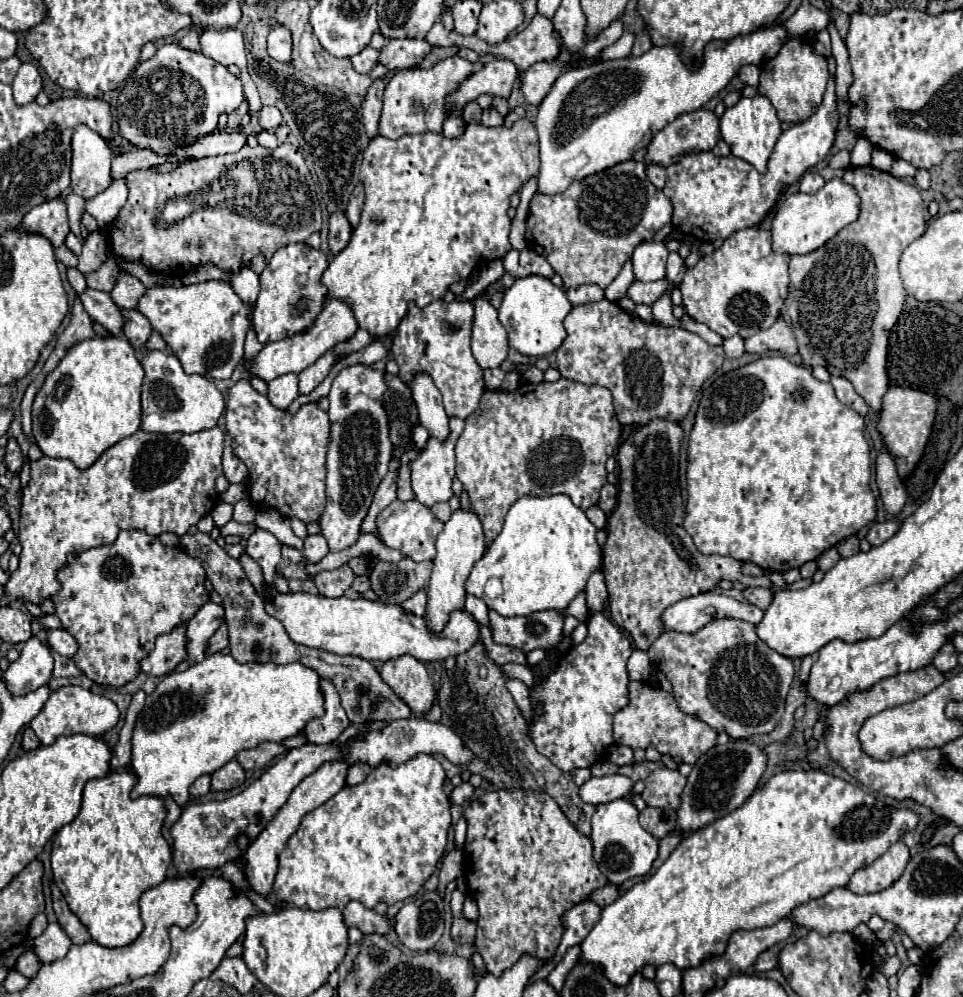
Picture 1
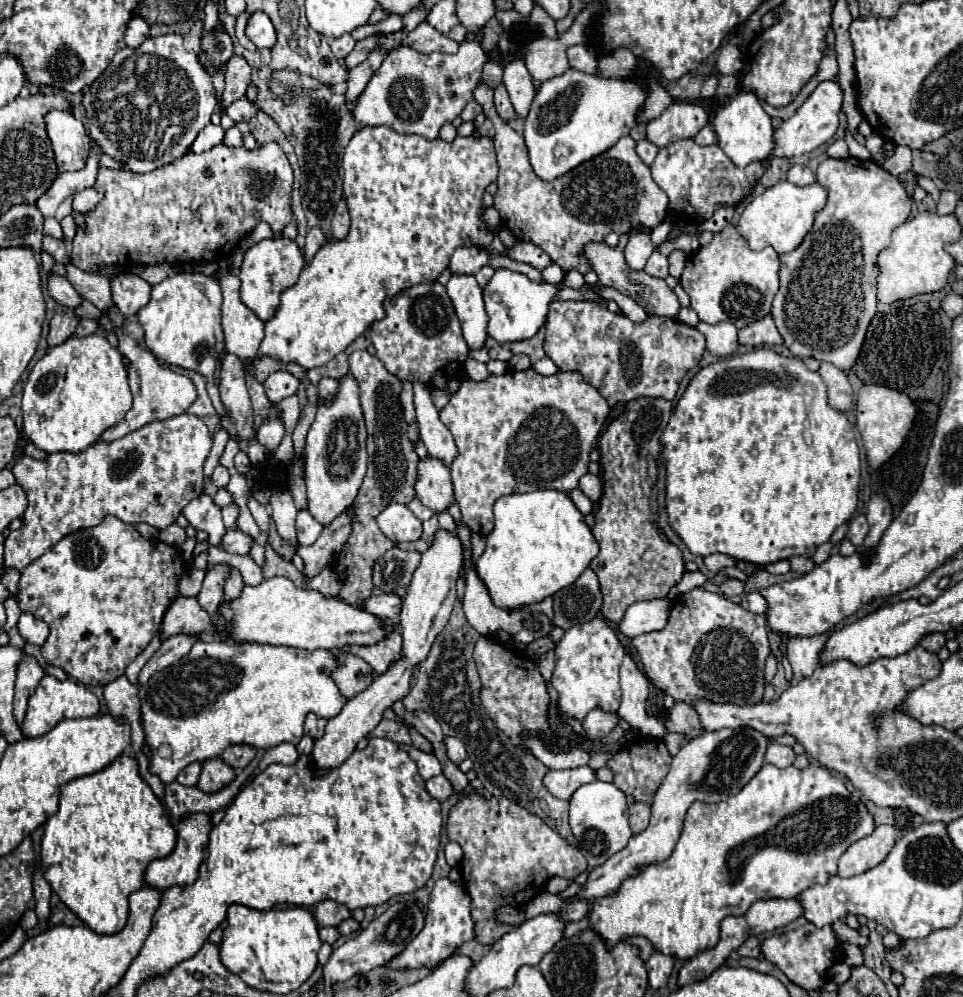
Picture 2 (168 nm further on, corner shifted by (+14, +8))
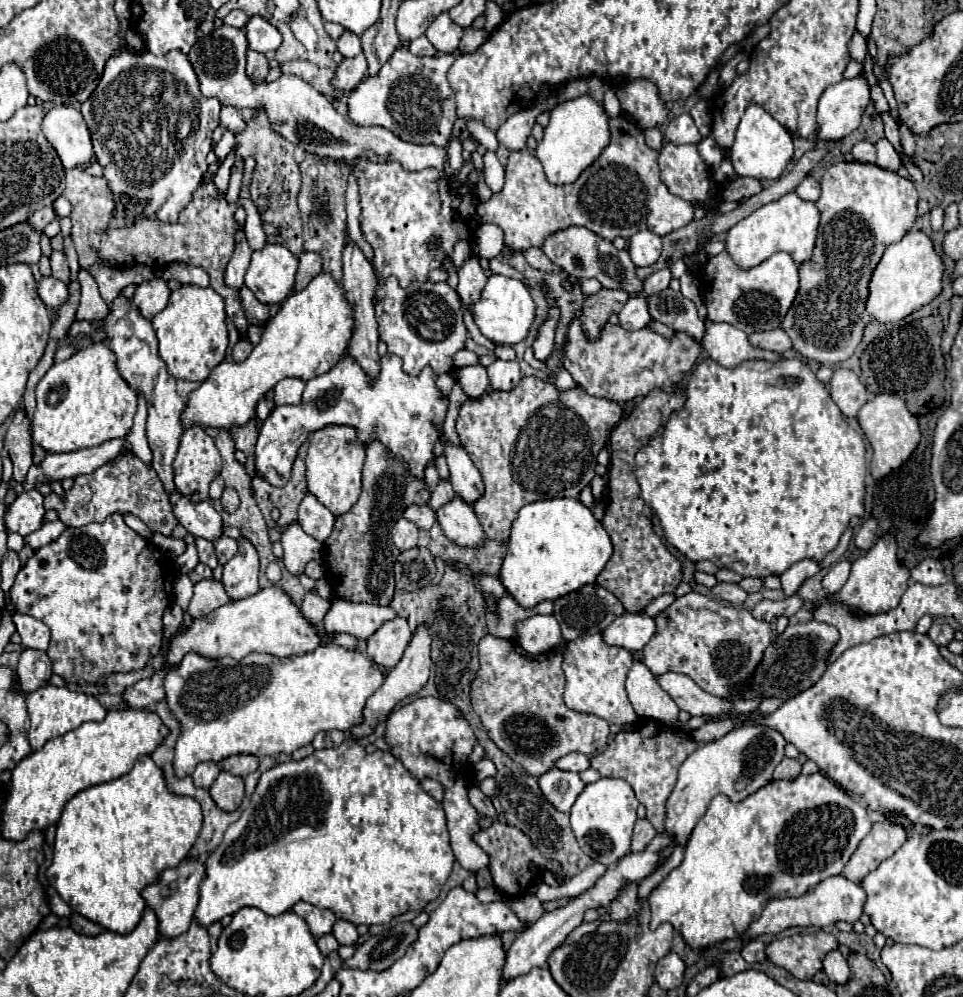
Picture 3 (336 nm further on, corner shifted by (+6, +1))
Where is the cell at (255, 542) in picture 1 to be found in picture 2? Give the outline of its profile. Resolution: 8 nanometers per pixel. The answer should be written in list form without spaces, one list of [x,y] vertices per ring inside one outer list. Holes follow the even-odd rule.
[[[228,531],[224,535],[224,541],[222,541],[222,549],[228,551],[228,553],[238,553],[238,555],[248,555],[250,553],[250,547],[252,547],[252,537],[248,533],[242,533],[242,531]]]

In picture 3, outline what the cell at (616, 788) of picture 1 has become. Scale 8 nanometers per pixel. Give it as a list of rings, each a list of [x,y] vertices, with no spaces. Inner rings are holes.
[[[550,768],[546,774],[538,778],[538,786],[546,800],[558,810],[558,812],[570,812],[574,800],[584,788],[584,782],[576,772],[564,772],[558,768]]]

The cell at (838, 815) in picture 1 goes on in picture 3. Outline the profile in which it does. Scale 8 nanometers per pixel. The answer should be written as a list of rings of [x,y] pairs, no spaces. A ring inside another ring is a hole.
[[[820,772],[810,776],[800,774],[794,780],[768,782],[740,802],[732,802],[728,796],[718,794],[694,826],[686,844],[684,862],[652,890],[650,928],[670,922],[682,932],[684,942],[692,948],[706,948],[722,940],[738,938],[746,932],[750,922],[758,920],[768,900],[802,896],[824,878],[842,874],[842,868],[870,828],[872,822],[866,808]]]

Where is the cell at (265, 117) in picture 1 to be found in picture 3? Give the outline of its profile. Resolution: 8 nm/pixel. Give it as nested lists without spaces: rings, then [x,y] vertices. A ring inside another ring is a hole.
[[[222,106],[222,110],[220,110],[220,126],[224,126],[230,132],[242,132],[242,128],[246,128],[246,122],[242,120],[240,112],[234,106]]]

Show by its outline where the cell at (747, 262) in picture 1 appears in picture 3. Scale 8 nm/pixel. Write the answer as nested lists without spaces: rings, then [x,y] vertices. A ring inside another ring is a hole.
[[[722,252],[708,260],[706,264],[706,310],[712,322],[726,322],[732,324],[746,334],[752,332],[766,332],[774,330],[782,324],[790,304],[798,292],[798,264],[786,252],[776,252],[764,264],[754,266],[750,270],[740,270],[732,258]]]

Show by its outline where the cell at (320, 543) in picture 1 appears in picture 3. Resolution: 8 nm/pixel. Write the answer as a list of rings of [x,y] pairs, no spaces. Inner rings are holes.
[[[306,494],[302,504],[298,506],[298,522],[306,534],[316,538],[318,542],[324,542],[334,526],[334,514],[314,496]]]

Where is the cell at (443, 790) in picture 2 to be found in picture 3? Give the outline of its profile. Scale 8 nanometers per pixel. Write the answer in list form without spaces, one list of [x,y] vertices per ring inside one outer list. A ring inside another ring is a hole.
[[[426,778],[426,780],[422,780],[420,784],[422,784],[422,790],[424,790],[426,794],[430,794],[434,800],[438,800],[438,802],[442,800],[442,796],[444,796],[444,788],[442,788],[440,782]]]

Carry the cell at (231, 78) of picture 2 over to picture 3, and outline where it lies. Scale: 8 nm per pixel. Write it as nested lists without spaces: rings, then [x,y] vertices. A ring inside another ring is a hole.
[[[248,50],[248,66],[246,66],[246,72],[248,76],[254,80],[254,82],[264,82],[270,66],[268,66],[268,58],[262,54],[262,52],[254,52],[254,50]]]

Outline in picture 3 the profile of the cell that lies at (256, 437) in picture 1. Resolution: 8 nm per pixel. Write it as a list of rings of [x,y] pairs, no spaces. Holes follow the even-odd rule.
[[[240,338],[238,344],[236,344],[234,350],[232,350],[232,358],[234,358],[234,362],[242,362],[242,360],[246,360],[248,354],[252,352],[252,348],[254,348],[254,346],[250,344],[248,338]]]

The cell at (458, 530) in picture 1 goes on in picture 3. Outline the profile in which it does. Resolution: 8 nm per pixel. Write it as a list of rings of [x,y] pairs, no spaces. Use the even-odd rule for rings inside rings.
[[[420,626],[420,628],[416,630],[416,634],[412,636],[412,640],[410,640],[410,644],[408,644],[402,660],[388,672],[386,682],[368,698],[366,708],[364,708],[364,722],[352,728],[352,736],[354,736],[354,738],[368,736],[368,734],[374,730],[376,722],[386,720],[386,718],[390,716],[392,708],[394,708],[402,698],[406,698],[406,696],[410,696],[410,694],[416,694],[416,692],[420,692],[420,690],[424,688],[424,684],[428,682],[428,674],[430,674],[430,642],[432,642],[432,638],[430,638],[430,634],[428,634],[428,626]]]

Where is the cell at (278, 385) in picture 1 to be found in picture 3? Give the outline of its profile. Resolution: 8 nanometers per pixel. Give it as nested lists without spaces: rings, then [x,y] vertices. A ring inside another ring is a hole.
[[[284,378],[274,388],[274,402],[276,402],[276,406],[298,404],[302,400],[302,392],[304,392],[304,380]]]

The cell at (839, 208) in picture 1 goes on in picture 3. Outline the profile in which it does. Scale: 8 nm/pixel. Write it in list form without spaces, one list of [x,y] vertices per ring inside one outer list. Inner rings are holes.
[[[790,192],[776,202],[764,204],[762,208],[754,210],[748,218],[732,226],[724,238],[724,250],[742,270],[758,266],[760,262],[764,262],[766,258],[770,258],[774,252],[780,252],[780,250],[788,252],[796,264],[802,264],[812,256],[818,222],[820,222],[820,214],[816,204],[798,198],[796,192]]]

